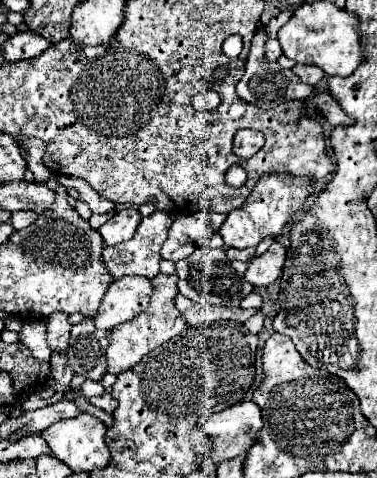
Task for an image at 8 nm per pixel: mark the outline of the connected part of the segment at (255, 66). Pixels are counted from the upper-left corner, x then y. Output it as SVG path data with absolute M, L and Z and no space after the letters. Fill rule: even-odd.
M265 29L258 30L256 36L252 38L248 60L246 60L245 64L244 76L242 76L242 80L236 86L236 92L239 97L242 100L246 100L248 104L254 104L254 106L262 109L278 106L278 104L288 102L288 100L306 100L314 88L301 82L291 70L282 70L280 66L273 67L272 64L266 62L266 58L264 58L264 40L266 40Z

